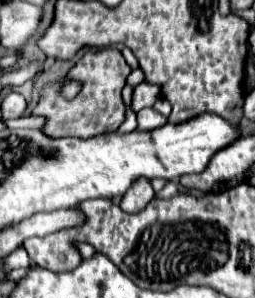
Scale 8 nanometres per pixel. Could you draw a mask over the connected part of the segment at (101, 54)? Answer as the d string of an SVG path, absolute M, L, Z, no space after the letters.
M98 49L88 51L68 73L70 79L82 83L82 91L74 99L64 99L58 95L58 83L46 87L38 107L32 109L34 115L44 115L48 119L44 133L50 137L94 137L100 133L110 133L120 127L124 121L124 103L122 87L130 75L130 67L118 49Z

